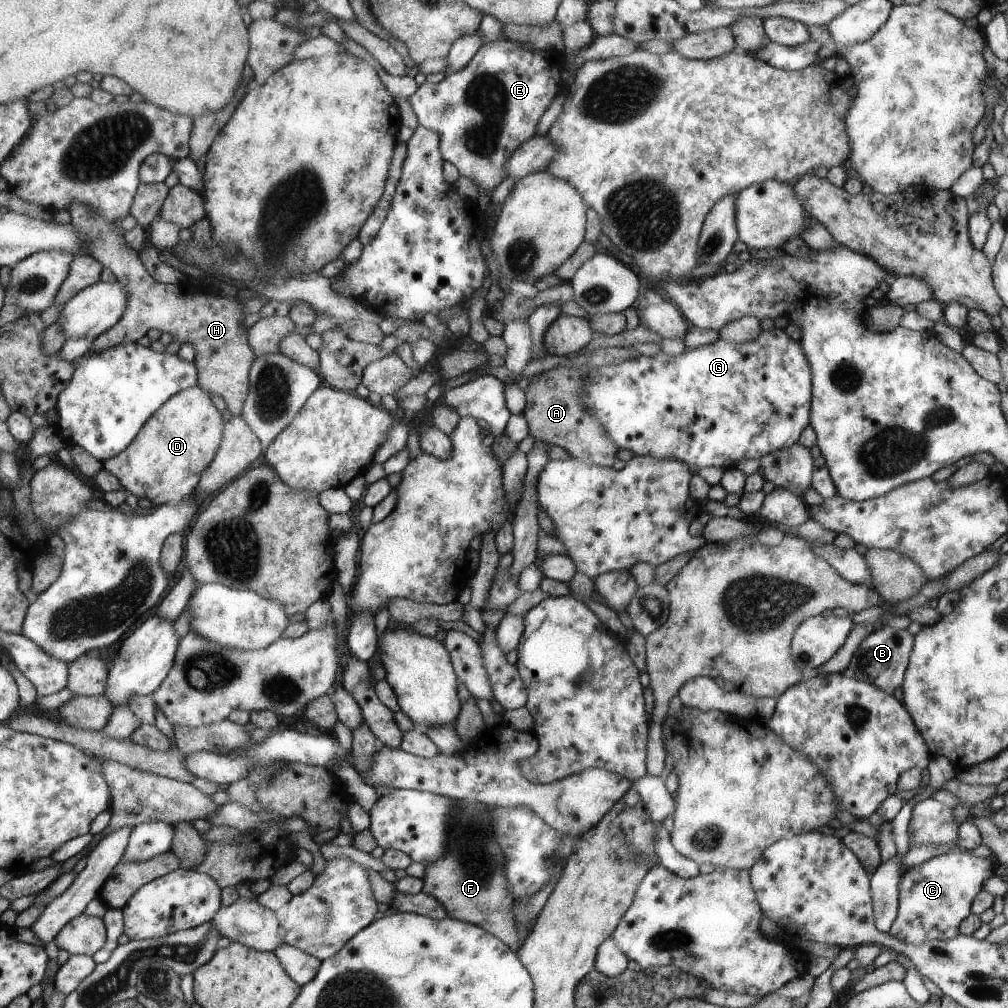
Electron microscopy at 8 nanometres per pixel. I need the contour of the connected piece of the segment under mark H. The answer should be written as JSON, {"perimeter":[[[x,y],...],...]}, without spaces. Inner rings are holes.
{"perimeter":[[[78,203],[69,210],[71,224],[88,237],[82,254],[91,255],[110,268],[118,280],[123,282],[127,296],[123,318],[94,340],[90,352],[100,353],[123,343],[135,343],[150,328],[167,332],[173,341],[180,344],[189,342],[194,349],[192,363],[196,365],[196,384],[208,393],[221,396],[226,409],[233,416],[239,415],[248,396],[248,372],[256,356],[248,343],[247,329],[241,324],[244,315],[236,296],[231,299],[217,294],[201,294],[191,288],[183,291],[180,289],[181,284],[153,281],[139,257],[125,244],[124,236],[115,230],[113,221]]]}

